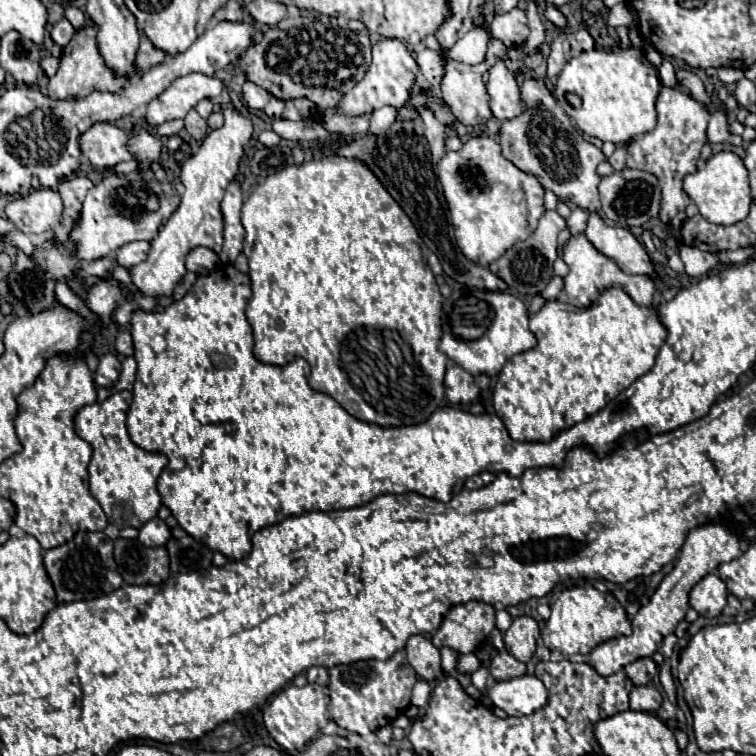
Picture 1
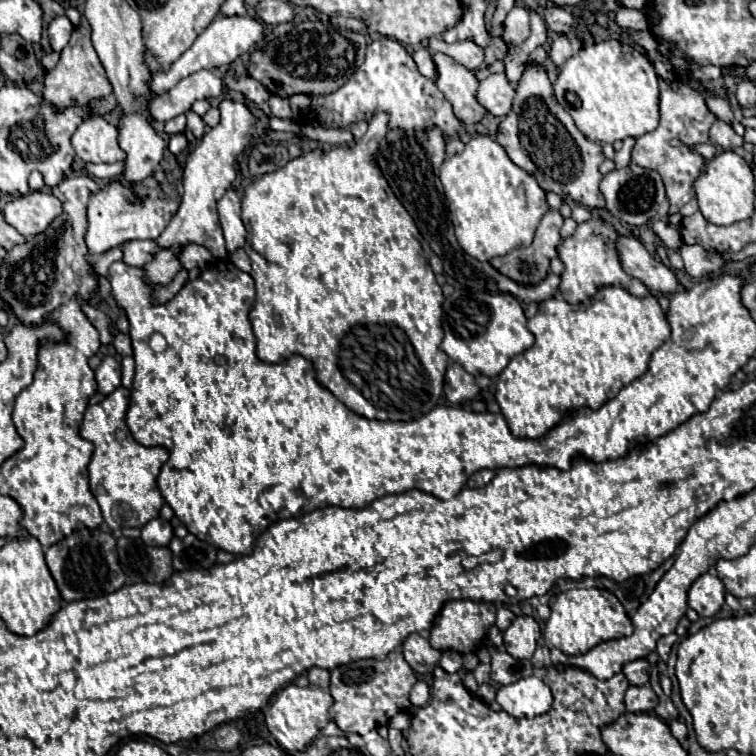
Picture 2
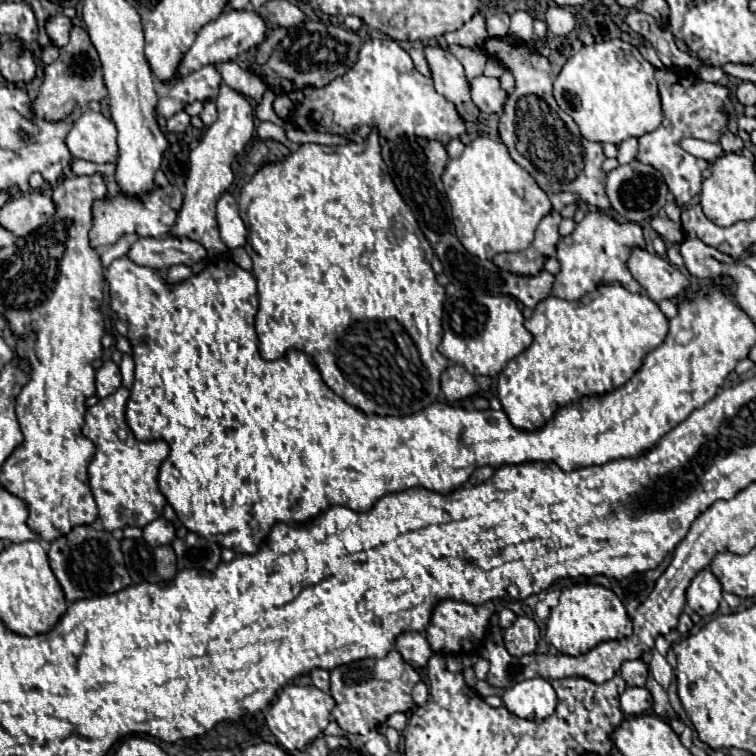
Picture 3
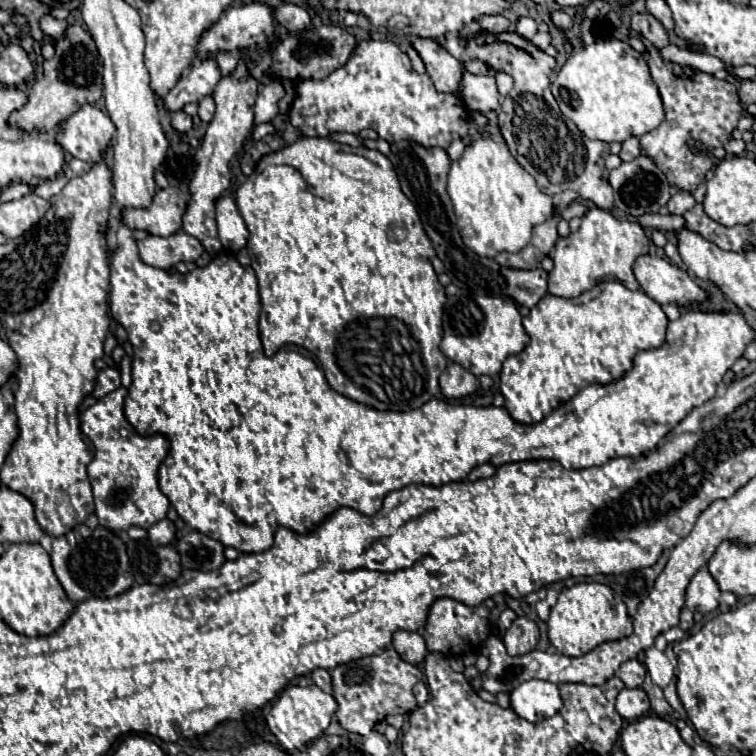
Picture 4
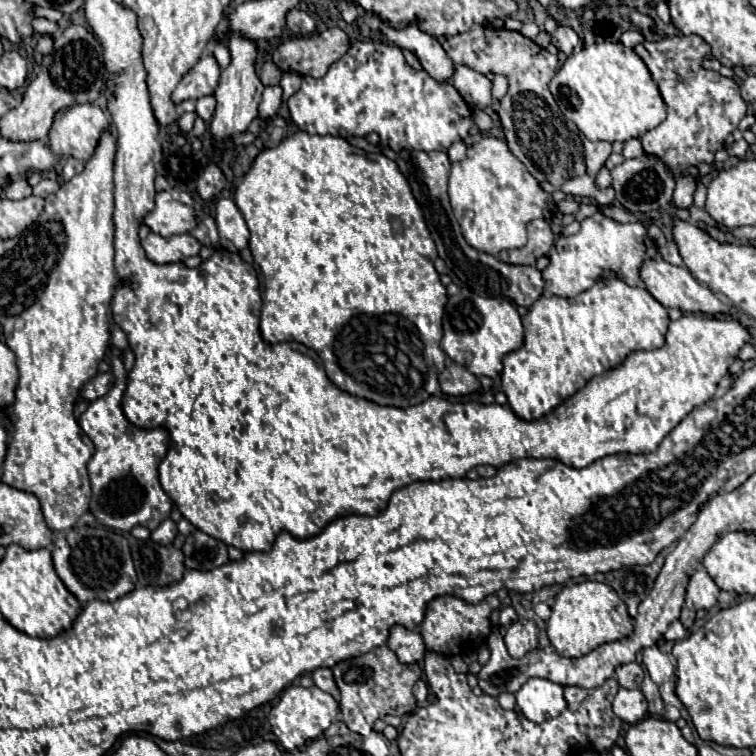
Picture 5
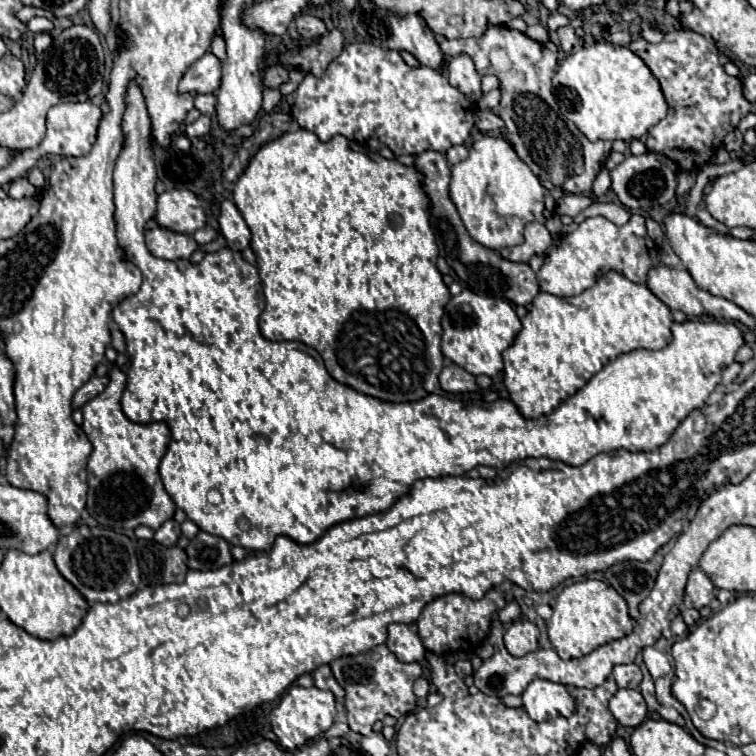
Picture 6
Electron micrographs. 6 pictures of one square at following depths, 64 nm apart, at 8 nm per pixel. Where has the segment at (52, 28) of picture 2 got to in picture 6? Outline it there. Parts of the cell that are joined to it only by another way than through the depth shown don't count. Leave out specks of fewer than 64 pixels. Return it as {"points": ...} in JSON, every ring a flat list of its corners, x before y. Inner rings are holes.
{"points":[[34,16,32,20,28,20,26,26,34,34,38,34,38,32,50,32,54,28,54,24,48,18,44,18,44,16]]}

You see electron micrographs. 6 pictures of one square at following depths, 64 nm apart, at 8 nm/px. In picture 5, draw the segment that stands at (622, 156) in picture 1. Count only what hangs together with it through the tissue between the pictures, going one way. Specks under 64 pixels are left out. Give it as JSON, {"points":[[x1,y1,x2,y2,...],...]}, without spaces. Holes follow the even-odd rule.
{"points":[[632,138,632,140,628,140,628,142,624,144,624,150,622,150,622,154,624,154,624,158,638,158,638,156,642,156,642,154,644,154,644,150,642,150,642,144,640,144,640,140,638,140,638,138]]}

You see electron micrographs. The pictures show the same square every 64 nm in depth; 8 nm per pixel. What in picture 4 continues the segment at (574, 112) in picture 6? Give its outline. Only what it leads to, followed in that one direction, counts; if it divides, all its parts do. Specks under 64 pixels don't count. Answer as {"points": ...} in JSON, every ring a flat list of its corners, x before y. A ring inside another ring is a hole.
{"points":[[604,40,590,46,584,46,580,52,568,56,566,64,558,72,556,80,552,82,552,94,566,118,570,118,578,130,588,136,590,140,602,140,602,142,624,142,630,136,640,138,642,134,658,128,658,124,664,120,664,108,662,98,658,94,658,88,650,76,648,64,644,62,642,54,630,48,622,40]]}

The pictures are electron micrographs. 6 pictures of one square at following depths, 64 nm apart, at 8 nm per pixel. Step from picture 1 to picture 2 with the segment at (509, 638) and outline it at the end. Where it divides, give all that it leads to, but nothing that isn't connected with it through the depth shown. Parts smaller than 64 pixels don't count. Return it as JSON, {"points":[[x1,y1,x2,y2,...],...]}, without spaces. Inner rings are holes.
{"points":[[518,616,504,632,504,644,510,656,524,660,532,658,540,636,540,626,532,616]]}

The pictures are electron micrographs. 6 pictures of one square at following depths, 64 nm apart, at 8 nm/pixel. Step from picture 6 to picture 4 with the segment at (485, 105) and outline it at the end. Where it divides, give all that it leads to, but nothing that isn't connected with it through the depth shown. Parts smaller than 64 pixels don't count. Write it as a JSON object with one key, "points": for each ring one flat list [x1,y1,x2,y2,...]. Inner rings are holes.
{"points":[[498,72,498,74,496,74,496,86,498,86,498,94,500,94,500,96,506,96,506,94,512,90,512,78,510,78,508,74]]}

